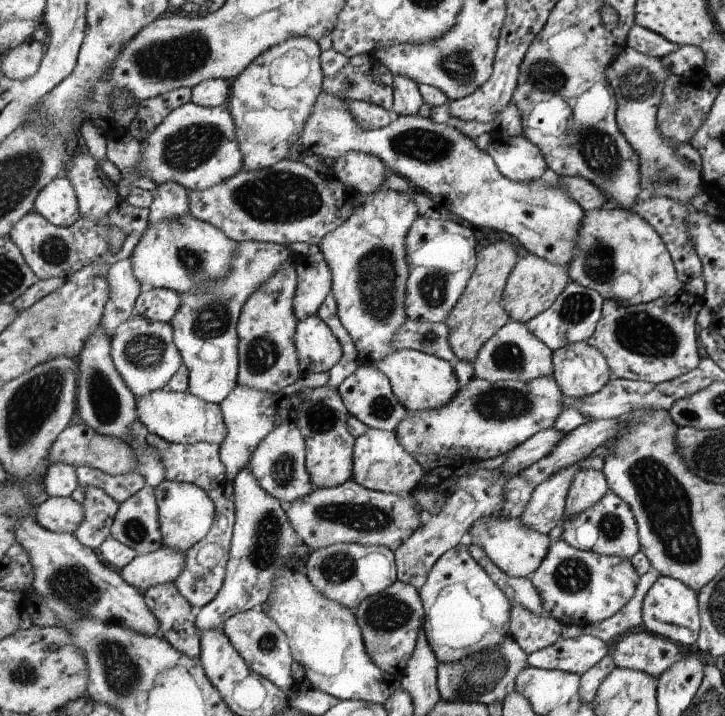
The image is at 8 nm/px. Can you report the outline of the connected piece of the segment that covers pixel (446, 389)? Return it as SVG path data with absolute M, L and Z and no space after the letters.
M398 349L378 363L378 369L390 379L394 394L409 413L435 411L447 407L461 390L454 366L447 360L416 349Z

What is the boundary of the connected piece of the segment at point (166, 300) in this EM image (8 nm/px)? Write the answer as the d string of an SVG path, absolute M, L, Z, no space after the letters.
M146 287L136 303L136 314L151 321L171 323L182 308L182 296L170 289Z

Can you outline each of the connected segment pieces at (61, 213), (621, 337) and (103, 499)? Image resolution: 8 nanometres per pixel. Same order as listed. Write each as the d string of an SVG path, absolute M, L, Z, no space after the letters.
M66 176L56 179L42 191L34 210L57 227L71 227L82 217L78 193Z
M687 292L639 305L627 304L617 299L605 299L602 320L598 323L597 331L588 344L595 346L606 357L610 370L617 379L649 383L671 381L695 371L695 368L702 363L699 346L697 346L700 330L697 325L697 312L703 306L705 306L703 296L691 296Z
M94 487L77 488L72 496L84 505L86 513L82 526L74 533L81 544L96 552L112 537L112 527L120 505L102 489Z

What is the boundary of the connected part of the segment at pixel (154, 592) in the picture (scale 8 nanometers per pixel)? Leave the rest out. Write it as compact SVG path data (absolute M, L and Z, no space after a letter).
M174 582L152 587L144 592L144 598L158 621L160 636L181 653L199 660L202 642L196 628L197 612L179 593Z

